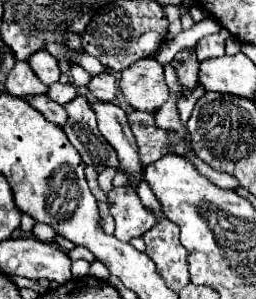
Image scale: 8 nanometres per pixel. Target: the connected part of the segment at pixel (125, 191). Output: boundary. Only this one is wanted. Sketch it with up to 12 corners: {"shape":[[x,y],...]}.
{"shape":[[129,186],[107,200],[117,226],[113,236],[129,242],[159,222]]}

